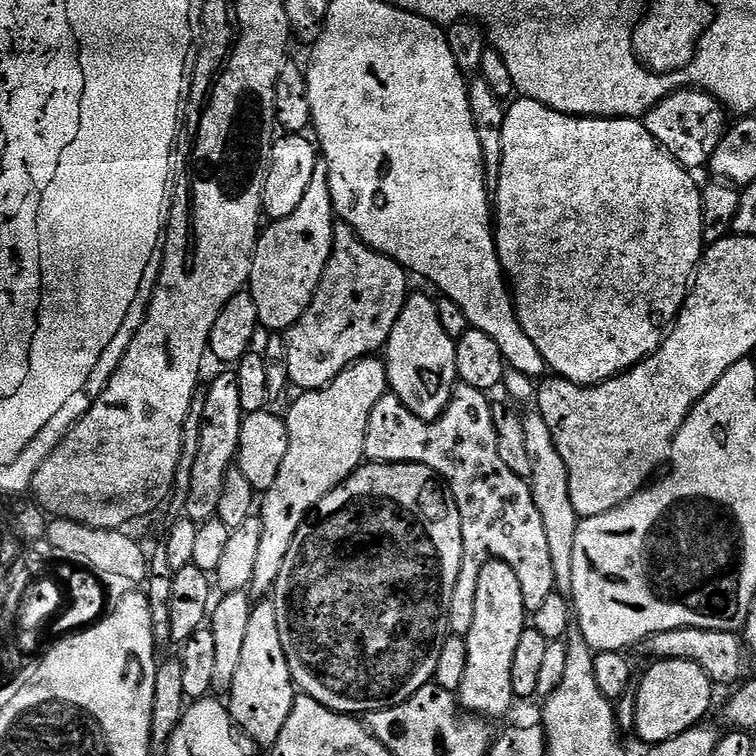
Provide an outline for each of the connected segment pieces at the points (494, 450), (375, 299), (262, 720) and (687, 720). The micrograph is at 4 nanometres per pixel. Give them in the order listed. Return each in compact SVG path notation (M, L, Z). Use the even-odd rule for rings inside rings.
M460 384L457 387L451 404L448 405L447 411L440 419L429 422L420 420L414 413L407 408L406 405L394 395L386 395L378 402L378 406L374 406L374 414L370 414L370 426L366 426L366 450L364 451L365 461L374 464L421 464L436 473L441 481L446 485L449 496L456 503L456 509L460 515L462 522L462 570L458 570L458 586L454 586L454 594L450 598L450 614L448 615L448 627L451 635L467 637L470 626L474 622L474 594L478 594L478 574L482 570L482 566L486 566L486 562L491 560L501 560L506 562L506 566L510 566L510 570L514 570L514 574L518 574L518 582L522 582L522 598L526 602L529 613L537 612L542 606L542 601L550 598L550 594L556 591L556 583L554 582L554 561L550 558L550 545L546 539L546 529L542 523L542 514L538 514L538 506L534 506L534 498L532 497L532 486L529 481L518 478L518 474L510 474L503 462L502 457L498 455L498 434L494 430L494 414L492 413L493 401L487 395L478 390L474 390L470 386Z
M337 222L334 226L332 253L326 262L318 290L302 318L298 318L295 326L283 333L289 381L295 387L297 384L297 389L313 392L334 382L334 378L338 378L350 365L379 353L387 345L394 330L394 322L398 322L402 306L410 295L408 280L409 273L398 262L366 246L366 242L358 238L356 231L347 222Z
M264 598L253 603L250 623L242 649L238 670L234 677L232 691L227 693L226 707L232 715L232 723L264 750L271 749L290 718L290 706L294 706L298 689L292 683L290 666L286 662L286 650L282 646L282 634L278 634L276 601ZM244 731L244 732L243 732Z
M659 660L649 663L648 673L639 677L636 697L635 735L645 740L645 745L662 744L697 727L700 720L712 708L712 679L702 670L702 666L694 666L694 662L685 660Z

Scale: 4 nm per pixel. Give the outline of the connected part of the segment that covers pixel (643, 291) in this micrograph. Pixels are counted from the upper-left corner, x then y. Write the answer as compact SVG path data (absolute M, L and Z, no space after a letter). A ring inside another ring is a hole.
M523 98L513 99L507 105L504 114L504 125L502 126L502 170L500 171L499 182L494 185L496 252L500 256L500 267L504 269L507 279L510 281L510 291L516 305L516 316L520 319L522 330L526 330L530 342L534 342L534 346L538 346L538 354L542 354L542 358L546 358L549 369L557 377L585 386L603 384L604 381L612 380L616 376L621 376L622 373L631 370L635 364L643 364L647 356L653 356L662 347L666 333L675 325L676 318L684 306L684 299L688 296L690 285L693 283L706 251L704 227L702 226L702 188L699 183L696 185L696 180L692 176L695 175L689 169L680 165L669 152L660 147L659 142L652 137L650 130L646 130L646 126L639 119L613 120L602 116L571 116L570 114L562 114L550 106L542 106L542 102L534 102Z

